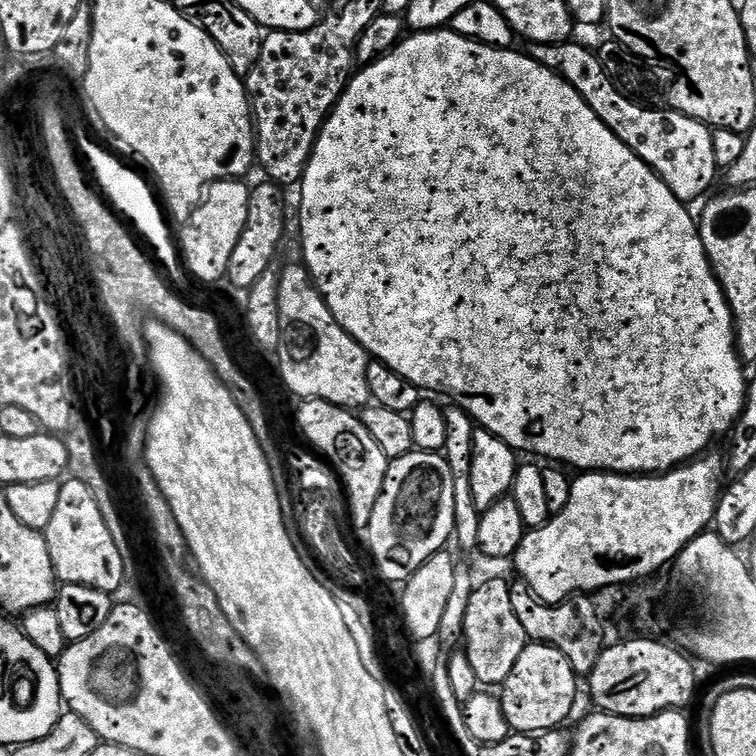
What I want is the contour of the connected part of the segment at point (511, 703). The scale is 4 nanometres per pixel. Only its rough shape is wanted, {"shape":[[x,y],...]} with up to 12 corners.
{"shape":[[528,643],[498,692],[513,733],[559,729],[576,704],[562,650]]}

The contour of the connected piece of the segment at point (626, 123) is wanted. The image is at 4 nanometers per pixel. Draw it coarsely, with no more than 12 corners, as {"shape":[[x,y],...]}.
{"shape":[[576,43],[526,52],[582,94],[693,202],[718,175],[713,129],[624,95]]}

